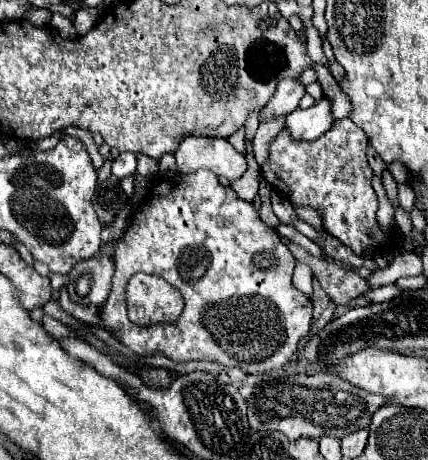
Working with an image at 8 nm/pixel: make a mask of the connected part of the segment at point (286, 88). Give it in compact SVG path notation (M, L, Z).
M282 80L272 96L272 100L262 108L260 122L276 120L282 116L292 114L298 108L298 100L304 96L304 86L298 84L298 80Z

